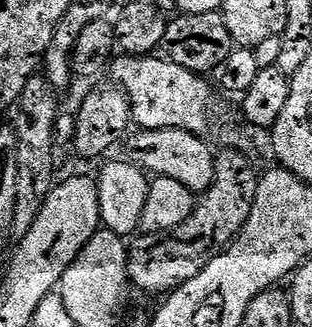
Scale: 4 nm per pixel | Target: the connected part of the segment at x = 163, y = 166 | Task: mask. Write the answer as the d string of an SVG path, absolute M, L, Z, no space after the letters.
M141 129L135 133L128 138L130 141L127 157L146 174L154 178L166 177L175 180L194 195L206 193L211 188L217 178L217 162L214 150L209 150L204 136L178 129Z

